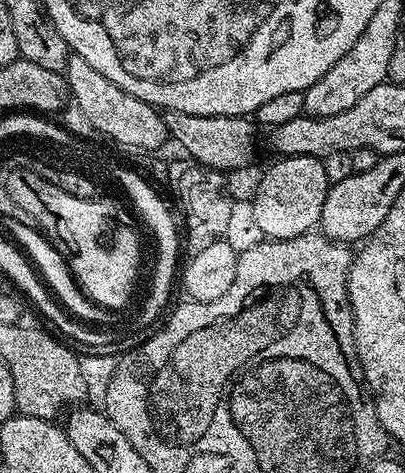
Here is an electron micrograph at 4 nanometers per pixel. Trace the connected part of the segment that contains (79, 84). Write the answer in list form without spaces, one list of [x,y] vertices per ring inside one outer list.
[[[70,55],[65,63],[63,75],[72,103],[74,100],[78,110],[85,115],[86,122],[95,131],[102,132],[107,139],[114,140],[125,148],[142,148],[145,152],[153,152],[156,148],[163,147],[165,140],[167,144],[170,134],[165,125],[164,115],[156,107],[113,85],[82,57]]]

